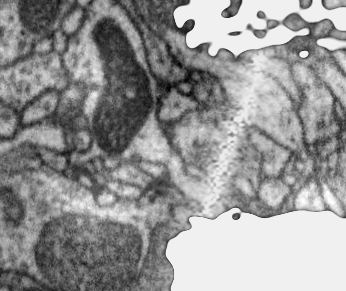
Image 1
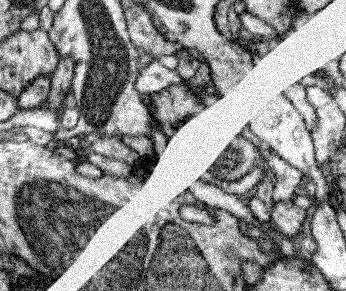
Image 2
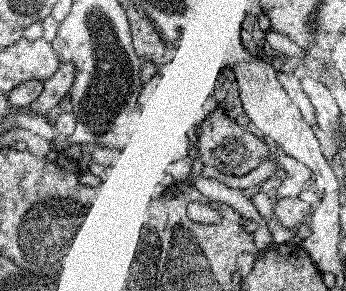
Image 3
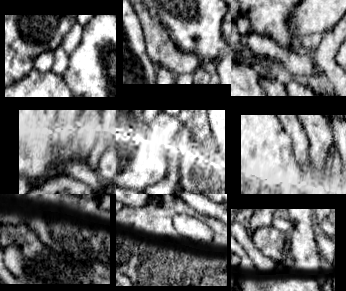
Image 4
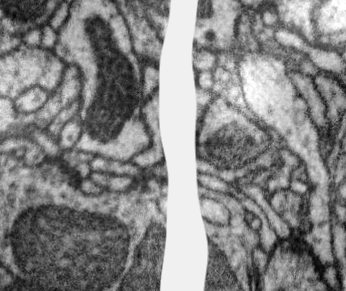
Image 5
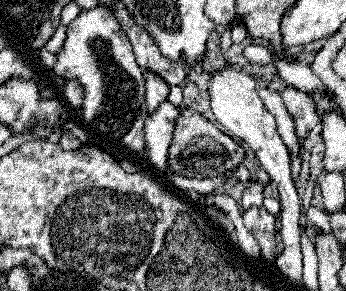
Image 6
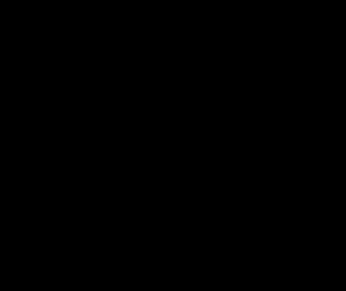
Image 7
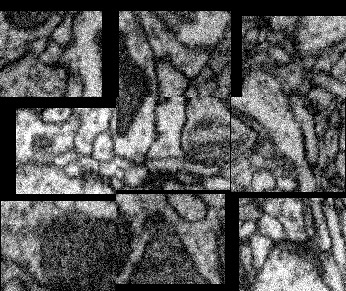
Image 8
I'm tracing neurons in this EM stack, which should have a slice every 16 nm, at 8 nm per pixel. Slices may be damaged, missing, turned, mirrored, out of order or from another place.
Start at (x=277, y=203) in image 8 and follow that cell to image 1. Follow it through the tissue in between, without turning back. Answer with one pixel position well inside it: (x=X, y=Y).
(x=274, y=192)

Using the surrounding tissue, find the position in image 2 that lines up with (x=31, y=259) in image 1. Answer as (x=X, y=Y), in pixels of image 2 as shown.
(x=19, y=238)

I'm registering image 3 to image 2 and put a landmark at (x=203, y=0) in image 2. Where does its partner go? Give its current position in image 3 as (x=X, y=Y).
(x=195, y=2)

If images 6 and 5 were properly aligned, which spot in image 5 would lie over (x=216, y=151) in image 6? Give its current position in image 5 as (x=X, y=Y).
(x=242, y=140)

